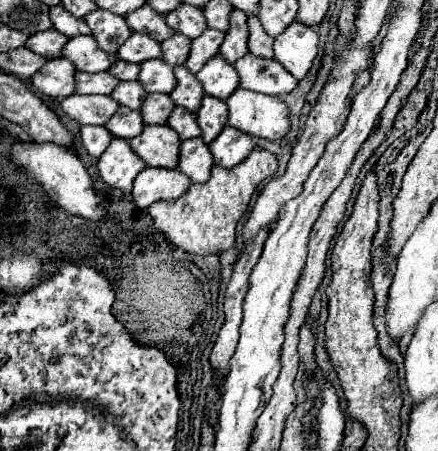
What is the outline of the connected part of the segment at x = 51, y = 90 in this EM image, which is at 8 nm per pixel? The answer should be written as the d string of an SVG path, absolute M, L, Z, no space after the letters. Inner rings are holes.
M59 57L59 59L47 61L41 73L35 73L31 81L33 81L33 87L43 95L53 99L57 97L65 99L75 93L75 73L77 73L75 65L69 59Z

